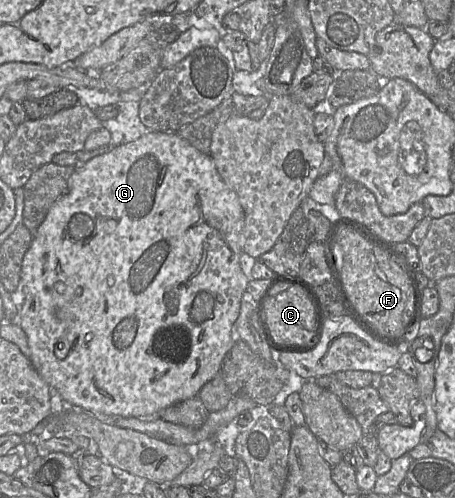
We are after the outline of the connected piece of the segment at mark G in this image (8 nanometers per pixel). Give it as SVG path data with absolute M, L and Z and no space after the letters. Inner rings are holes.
M149 131L135 141L121 144L111 151L95 156L85 163L75 166L75 171L68 181L67 191L51 206L44 221L33 235L30 247L26 251L22 266L20 288L24 293L24 303L17 318L17 324L27 335L28 345L31 350L30 361L40 376L49 384L54 395L61 397L66 404L80 406L92 413L119 415L123 417L137 417L141 420L155 421L159 412L181 401L198 396L200 389L212 380L221 368L222 362L233 345L231 337L232 327L240 312L241 302L249 279L244 275L241 265L241 231L244 225L244 213L236 194L225 184L219 175L210 154L204 154L193 147L188 141L177 135L176 132Z

